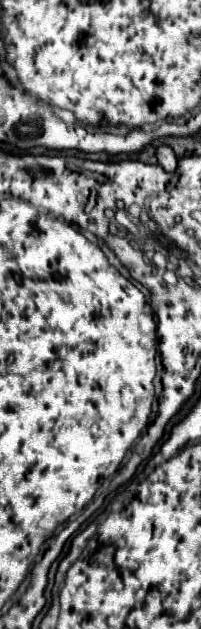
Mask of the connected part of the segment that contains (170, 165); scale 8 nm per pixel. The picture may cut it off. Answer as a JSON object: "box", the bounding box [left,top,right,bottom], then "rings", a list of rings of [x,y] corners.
{"box":[156,147,178,171],"rings":[[[158,147],[156,157],[158,157],[158,163],[160,163],[166,171],[176,171],[178,159],[176,159],[176,155],[174,155],[174,151],[172,151],[170,147]]]}

